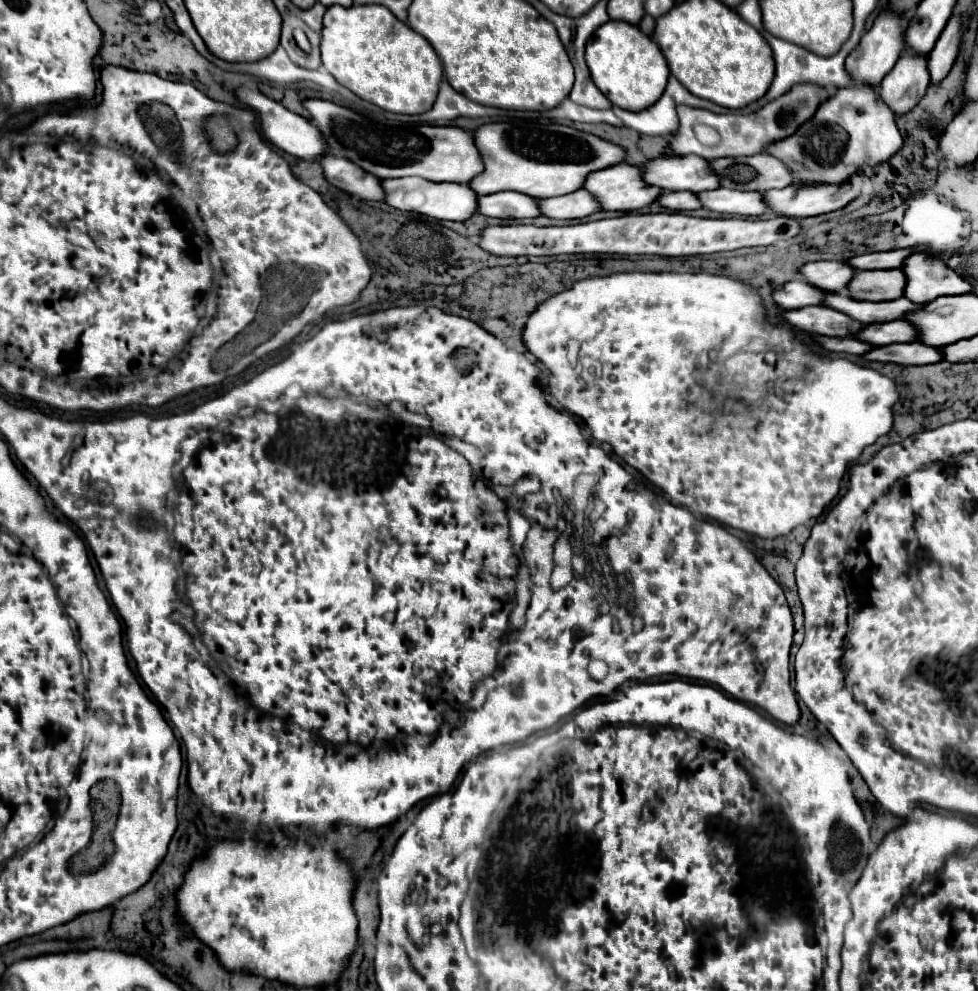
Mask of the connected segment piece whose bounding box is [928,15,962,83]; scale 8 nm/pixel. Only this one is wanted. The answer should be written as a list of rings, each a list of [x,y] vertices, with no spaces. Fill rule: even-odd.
[[[952,15],[948,25],[944,27],[942,35],[936,41],[936,47],[928,55],[930,83],[940,83],[940,79],[944,79],[944,75],[948,75],[948,71],[950,71],[956,55],[958,55],[956,51],[958,51],[960,37],[962,37],[960,19],[956,15]]]

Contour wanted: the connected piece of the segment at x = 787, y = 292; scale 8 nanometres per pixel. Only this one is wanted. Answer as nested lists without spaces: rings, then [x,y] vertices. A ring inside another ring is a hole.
[[[798,279],[788,281],[780,289],[774,289],[774,293],[772,293],[774,303],[782,309],[800,309],[806,305],[820,305],[822,297],[824,297],[824,291],[812,287],[804,281],[798,281]],[[784,305],[790,305],[790,307],[784,307]]]

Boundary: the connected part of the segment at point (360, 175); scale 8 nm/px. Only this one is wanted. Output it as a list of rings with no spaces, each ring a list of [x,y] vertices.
[[[332,153],[322,155],[320,165],[324,169],[324,177],[328,183],[334,187],[346,191],[348,195],[356,199],[366,199],[366,201],[382,201],[384,191],[380,187],[380,179],[374,175],[368,175],[364,169],[356,167],[352,161],[344,157],[336,157]]]

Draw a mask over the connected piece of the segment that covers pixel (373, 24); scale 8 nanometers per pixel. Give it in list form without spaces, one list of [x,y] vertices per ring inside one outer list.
[[[332,5],[324,15],[322,63],[352,93],[392,113],[424,113],[438,95],[442,65],[432,45],[382,5]]]

